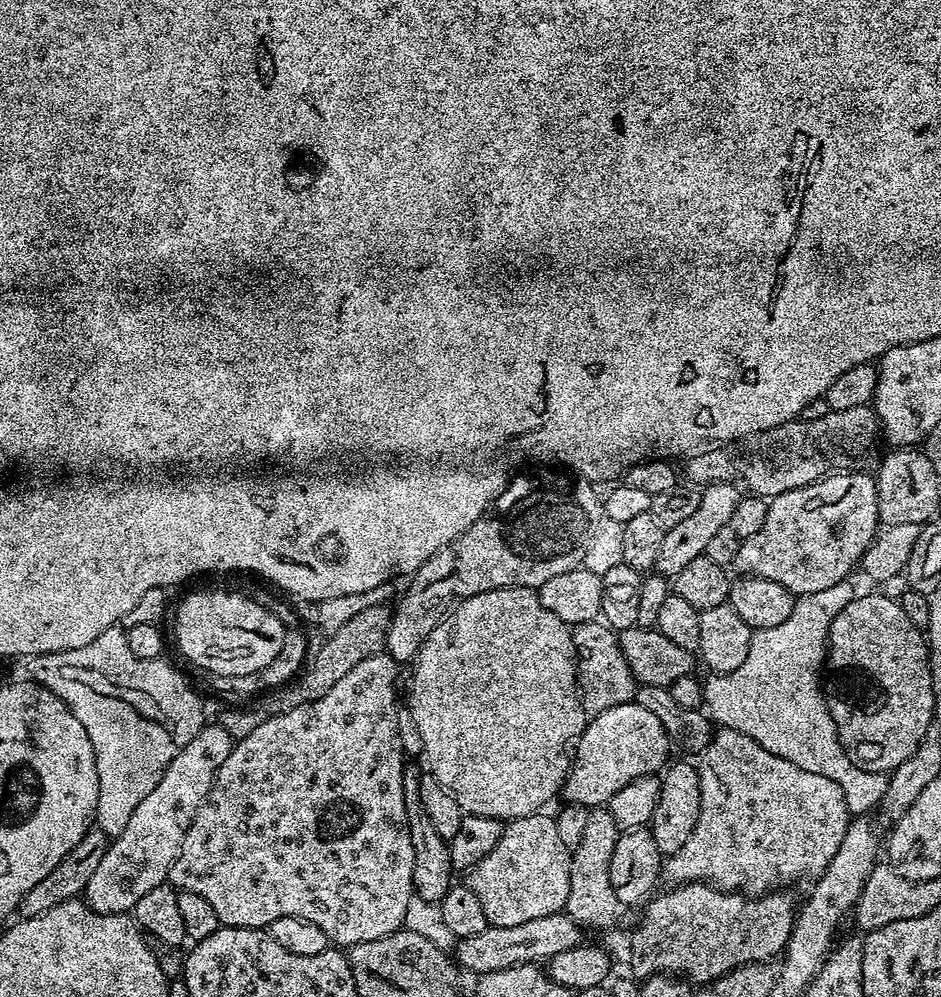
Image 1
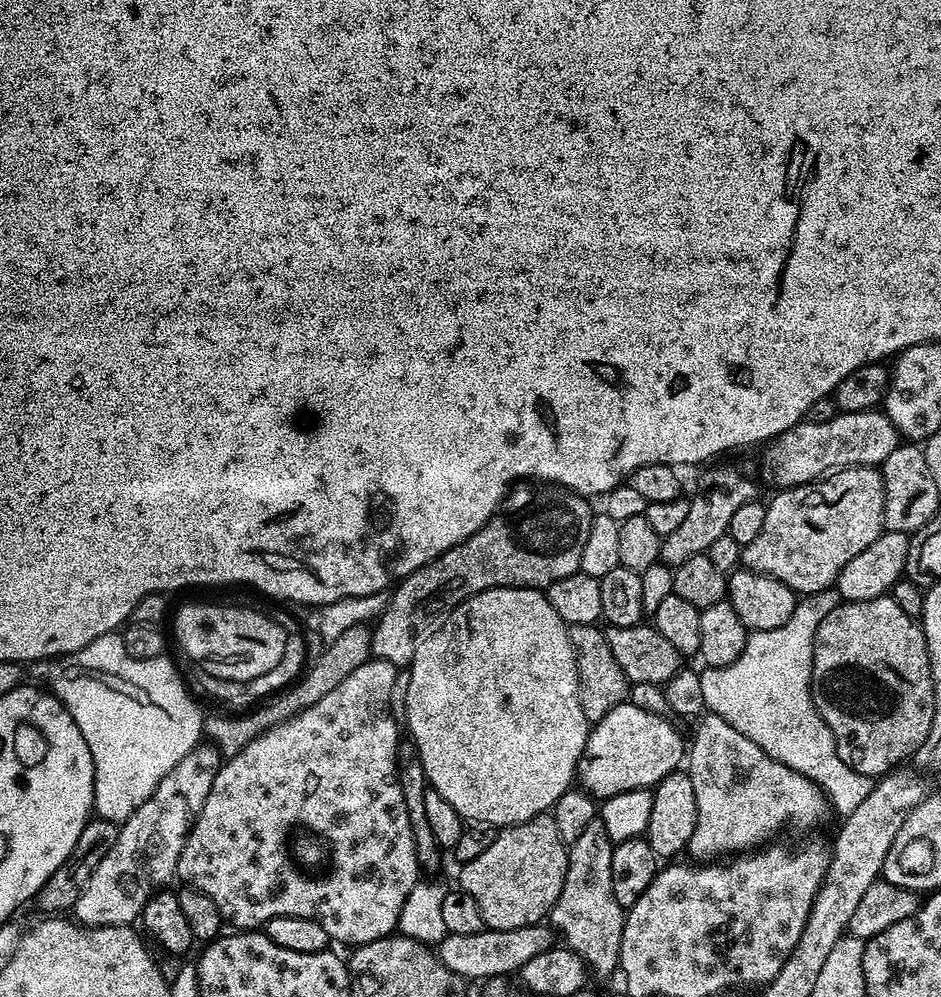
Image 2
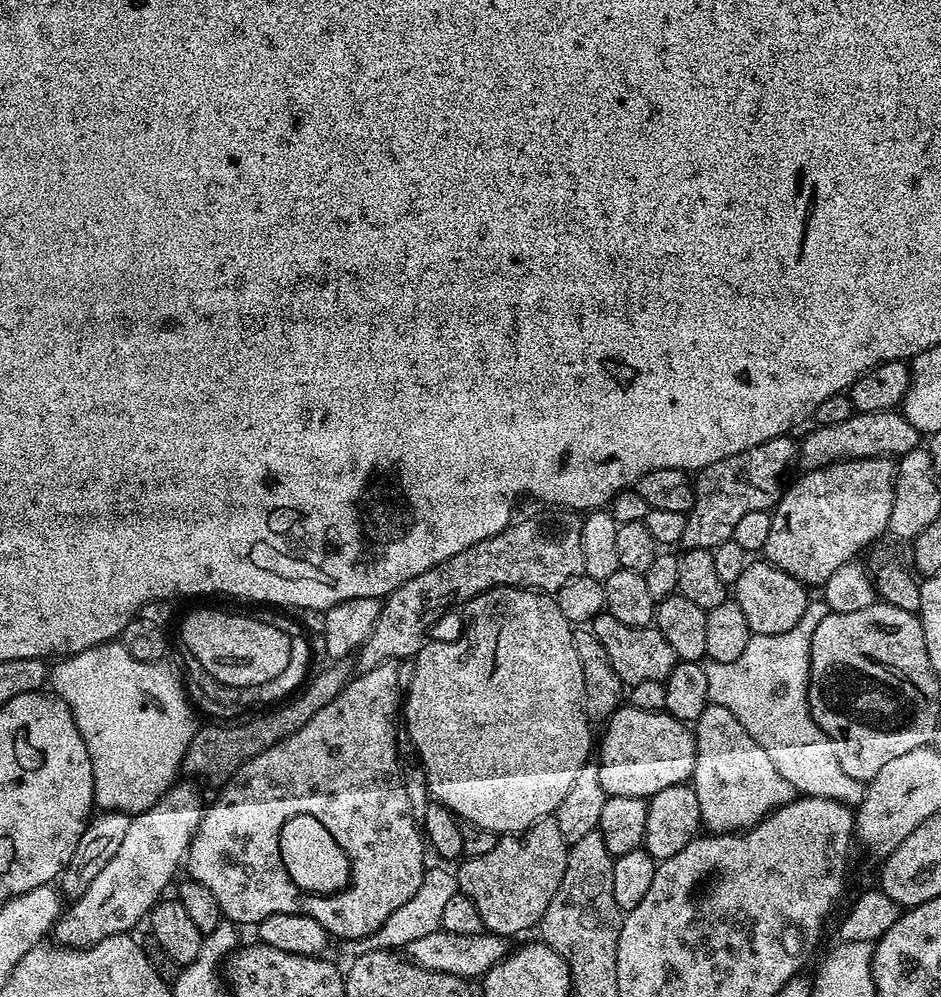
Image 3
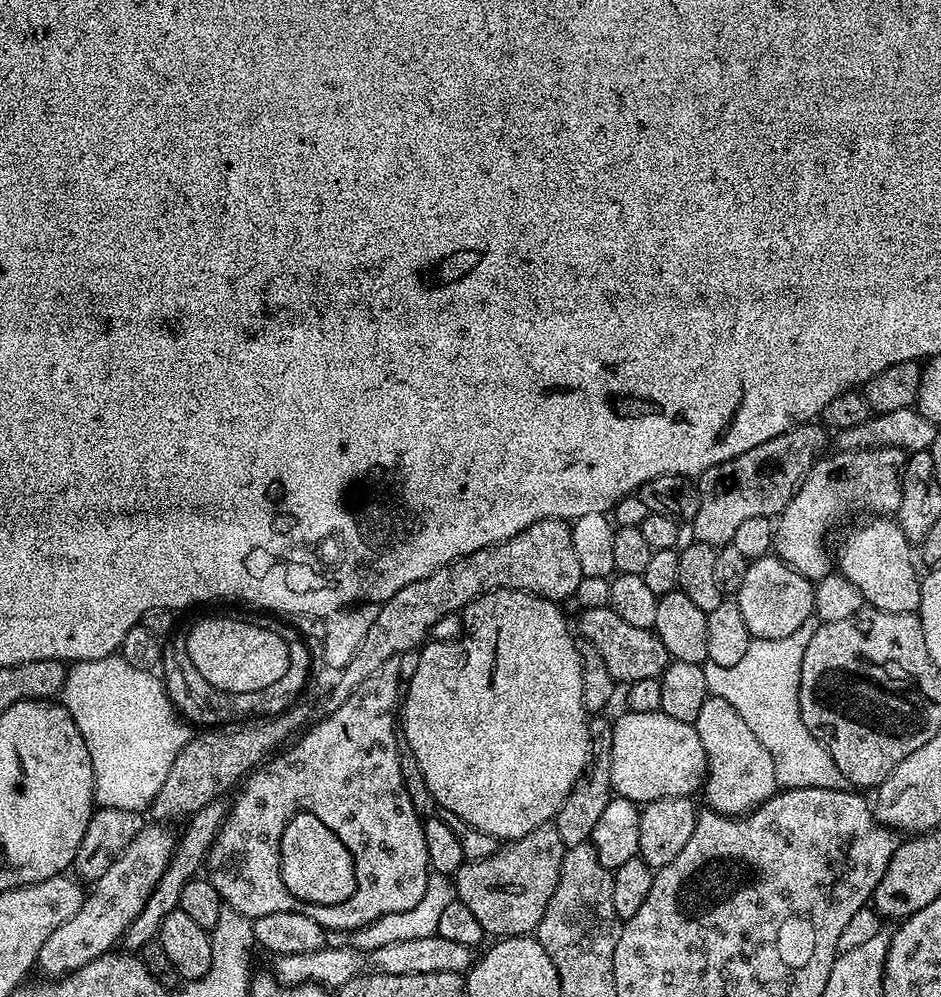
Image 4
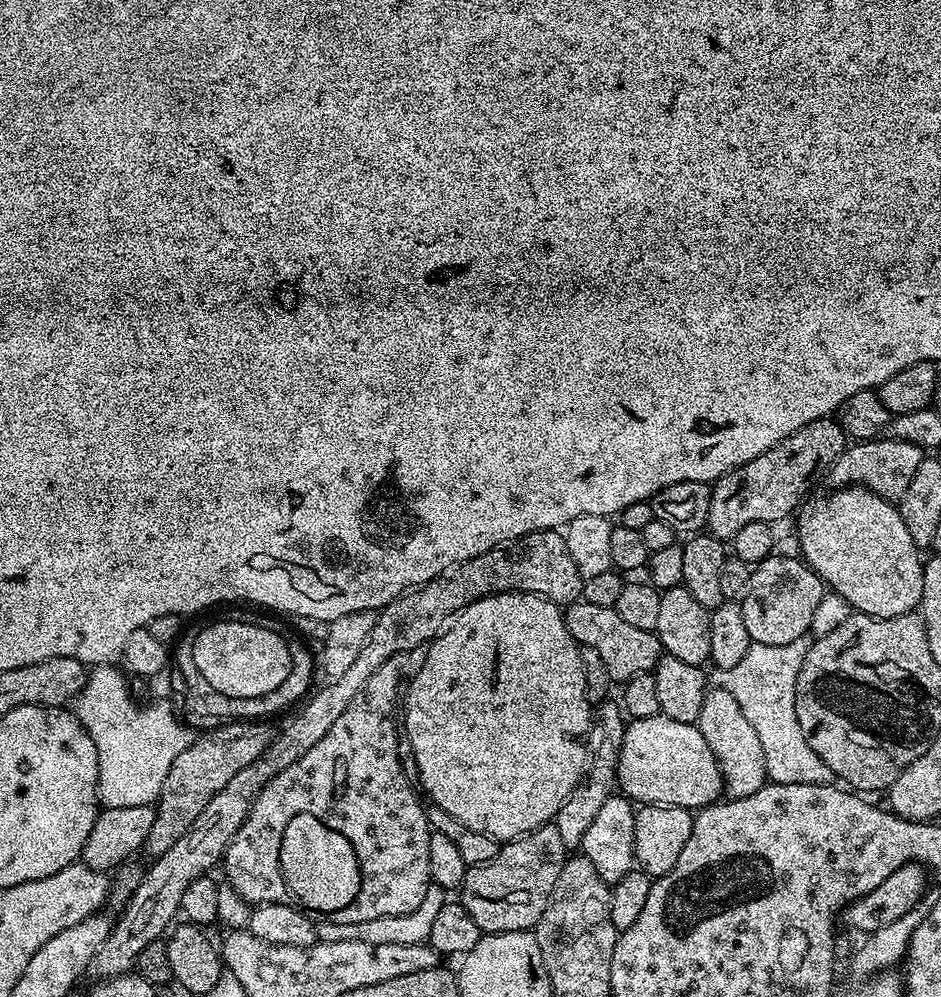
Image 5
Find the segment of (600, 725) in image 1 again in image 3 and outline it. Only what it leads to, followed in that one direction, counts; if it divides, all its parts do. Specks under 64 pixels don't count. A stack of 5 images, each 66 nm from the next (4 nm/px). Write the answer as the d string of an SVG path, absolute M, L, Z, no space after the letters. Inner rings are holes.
M621 706L606 721L604 741L599 741L600 781L609 796L645 798L666 790L666 786L689 783L694 770L696 738L687 723L666 711L651 712Z

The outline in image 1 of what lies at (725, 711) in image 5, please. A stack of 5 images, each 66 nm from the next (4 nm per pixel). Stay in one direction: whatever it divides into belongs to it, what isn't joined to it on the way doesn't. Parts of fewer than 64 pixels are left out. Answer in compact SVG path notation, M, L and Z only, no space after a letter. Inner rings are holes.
M720 728L720 729L719 729L719 730L716 730L716 731L713 731L713 732L712 732L712 733L711 733L711 736L710 736L710 739L709 739L709 742L708 742L708 744L707 744L707 745L706 745L706 747L704 747L704 751L703 751L703 752L701 752L701 753L699 753L699 756L698 756L698 767L699 767L699 769L700 769L700 785L701 785L701 786L702 786L702 806L701 806L701 807L700 807L700 813L699 813L699 814L698 814L698 822L697 822L697 823L696 823L696 825L694 825L694 831L693 831L693 832L692 832L692 833L691 833L691 834L690 834L690 838L689 838L689 840L687 840L687 841L686 841L686 843L684 843L684 845L683 845L683 846L682 846L682 850L678 850L678 851L677 851L677 852L675 852L675 854L673 854L673 855L672 855L672 856L670 856L670 857L667 857L667 859L665 859L665 860L664 860L664 861L663 861L663 864L662 864L662 872L663 872L663 875L664 875L664 876L665 876L665 877L667 877L667 876L669 876L669 878L670 878L670 879L672 879L672 881L671 881L671 883L672 883L672 884L673 884L673 885L677 885L677 884L690 884L690 883L693 883L693 884L708 884L708 885L710 885L710 887L712 887L712 888L718 888L718 889L720 889L720 891L721 891L721 892L739 892L739 893L741 893L741 894L743 894L743 895L744 895L744 896L745 896L745 897L748 897L748 898L751 898L751 897L754 897L754 896L762 896L762 895L764 895L764 893L766 893L766 892L774 892L774 891L777 891L777 889L779 889L779 888L780 888L780 887L781 887L781 886L788 886L788 885L784 885L784 884L800 884L800 883L802 883L802 882L803 882L803 880L808 880L808 881L807 881L807 882L815 882L815 881L817 881L817 880L819 880L819 878L820 878L820 876L821 876L821 874L822 874L822 873L823 873L823 872L824 872L824 871L826 871L826 870L827 870L827 869L828 869L828 867L829 867L829 866L830 866L830 862L831 862L831 861L832 861L832 859L833 859L833 858L834 858L834 854L838 854L838 846L842 846L842 838L846 838L846 830L847 830L847 829L848 829L848 825L849 825L849 823L850 823L850 813L849 813L849 810L848 810L848 807L847 807L847 806L846 806L846 798L845 798L845 797L844 797L844 795L843 795L843 794L842 794L842 786L838 786L838 782L830 782L830 778L822 778L822 774L810 774L810 770L802 770L802 766L794 766L794 762L786 762L786 758L778 758L778 754L770 754L770 750L762 750L762 746L758 746L758 742L754 742L754 741L753 741L753 740L752 740L752 739L751 739L751 738L750 738L750 737L749 737L749 736L747 736L747 735L746 735L746 734L738 734L738 730L730 730L730 729L729 729L729 728Z

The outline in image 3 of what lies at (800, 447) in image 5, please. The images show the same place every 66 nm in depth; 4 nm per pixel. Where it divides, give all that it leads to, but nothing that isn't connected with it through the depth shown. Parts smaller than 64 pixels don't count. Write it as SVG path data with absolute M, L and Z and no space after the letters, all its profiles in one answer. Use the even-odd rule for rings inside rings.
M791 435L779 436L767 440L737 456L712 467L703 469L699 473L700 481L695 481L697 499L691 512L687 513L684 522L685 549L690 548L717 548L722 542L732 539L734 526L738 526L738 518L750 510L768 510L775 505L782 495L780 479L784 476L784 468L788 468L798 456L797 441Z

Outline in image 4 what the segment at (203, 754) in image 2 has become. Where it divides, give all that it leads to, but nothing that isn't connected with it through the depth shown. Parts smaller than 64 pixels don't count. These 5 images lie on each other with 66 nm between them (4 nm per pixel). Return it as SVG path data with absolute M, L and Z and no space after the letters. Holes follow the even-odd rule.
M152 822L143 827L133 838L106 874L91 885L90 894L85 895L81 908L72 918L67 918L43 942L36 964L45 972L45 977L59 978L70 972L77 972L82 966L94 962L94 958L113 951L121 943L124 932L138 918L146 898L158 886L172 852L176 849L177 837L172 836L171 827Z

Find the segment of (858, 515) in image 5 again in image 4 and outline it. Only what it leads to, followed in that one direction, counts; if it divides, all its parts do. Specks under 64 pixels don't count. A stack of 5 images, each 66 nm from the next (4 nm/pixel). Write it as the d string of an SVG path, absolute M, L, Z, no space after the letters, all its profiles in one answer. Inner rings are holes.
M868 518L865 520L868 520L865 524L850 529L845 534L840 549L837 552L835 549L834 560L838 565L839 575L844 576L850 582L854 582L854 586L871 607L883 612L893 612L894 614L915 613L920 607L920 582L922 576L921 573L916 573L917 561L914 559L913 541L906 538L906 534L901 530L895 519Z

